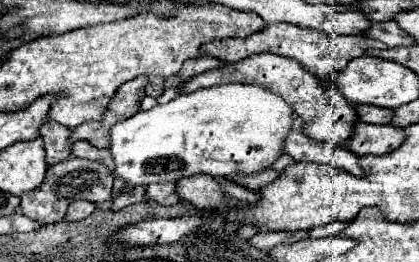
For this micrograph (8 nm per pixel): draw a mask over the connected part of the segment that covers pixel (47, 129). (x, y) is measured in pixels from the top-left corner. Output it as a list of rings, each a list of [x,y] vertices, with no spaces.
[[[45,122],[41,126],[41,138],[45,142],[47,152],[47,164],[53,166],[65,158],[69,158],[69,146],[71,146],[71,130],[57,124],[57,122]]]

